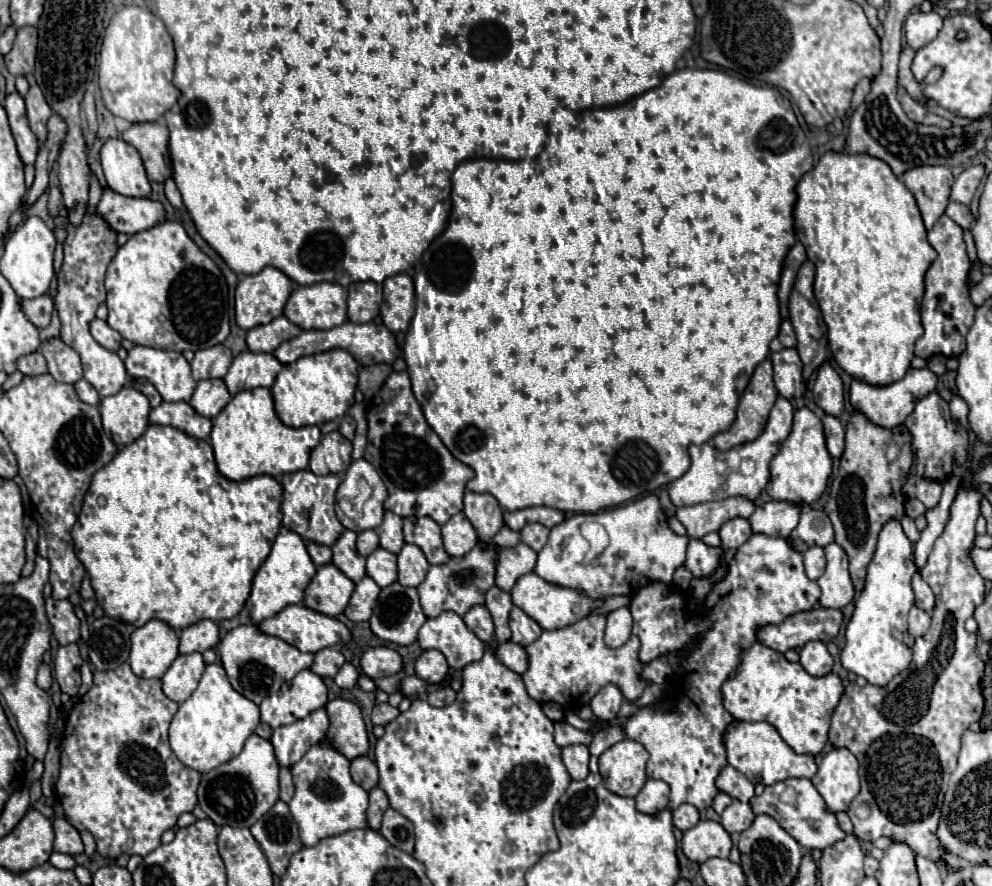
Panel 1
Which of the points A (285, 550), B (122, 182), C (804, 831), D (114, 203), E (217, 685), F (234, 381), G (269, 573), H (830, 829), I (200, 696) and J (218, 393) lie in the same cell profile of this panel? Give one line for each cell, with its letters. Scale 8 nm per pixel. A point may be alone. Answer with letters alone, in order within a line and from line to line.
A G
B
C H
D
E I
F
J

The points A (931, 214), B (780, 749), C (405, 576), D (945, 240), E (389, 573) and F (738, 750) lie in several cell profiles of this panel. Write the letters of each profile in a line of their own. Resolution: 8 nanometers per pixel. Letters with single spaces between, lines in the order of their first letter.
A
B F
C
D
E

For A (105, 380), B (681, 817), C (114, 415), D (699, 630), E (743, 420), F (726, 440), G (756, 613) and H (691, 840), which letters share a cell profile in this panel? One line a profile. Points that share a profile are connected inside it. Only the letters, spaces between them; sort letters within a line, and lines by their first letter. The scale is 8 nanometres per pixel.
A
B
C
D G
E F
H

